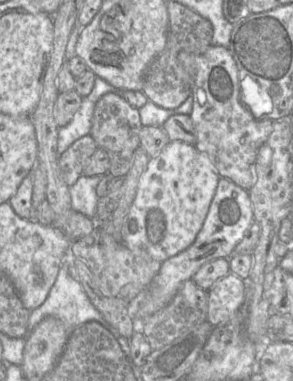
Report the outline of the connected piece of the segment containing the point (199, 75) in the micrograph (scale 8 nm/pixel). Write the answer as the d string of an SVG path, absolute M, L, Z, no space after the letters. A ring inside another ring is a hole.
M211 45L202 54L181 51L178 61L193 80L190 118L196 131L196 149L209 158L220 177L248 191L255 183L258 149L272 133L274 121L254 117L242 102L238 67L228 47ZM198 89L206 94L204 105L197 99Z

